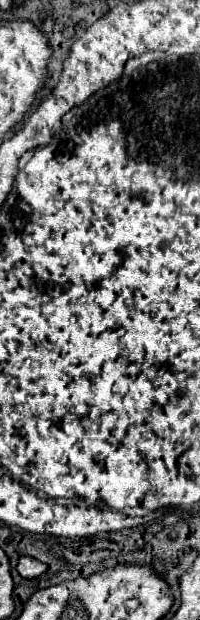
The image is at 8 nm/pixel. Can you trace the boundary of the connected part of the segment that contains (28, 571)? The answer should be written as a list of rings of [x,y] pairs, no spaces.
[[[20,557],[18,565],[16,565],[16,571],[22,577],[30,577],[30,579],[42,575],[46,569],[48,569],[48,565],[42,563],[42,561],[38,561],[38,559],[34,559],[34,557]]]

